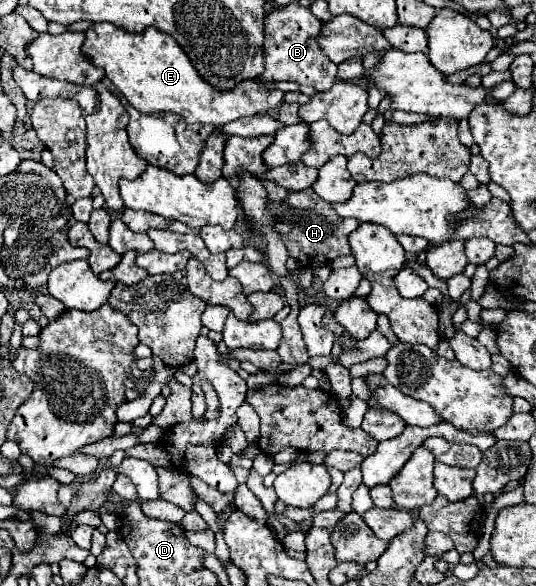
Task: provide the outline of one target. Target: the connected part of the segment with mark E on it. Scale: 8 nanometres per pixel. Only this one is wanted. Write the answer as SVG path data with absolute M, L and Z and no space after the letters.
M99 22L93 24L85 34L87 38L83 42L83 54L87 54L95 66L103 66L107 78L117 86L121 96L125 96L127 102L143 114L173 112L183 116L187 124L223 126L245 116L275 110L285 96L285 92L267 88L267 84L261 80L245 80L243 84L231 88L231 92L211 88L207 80L199 78L199 72L195 72L195 66L179 44L157 28L147 28L133 34L123 28L115 28L115 24Z

